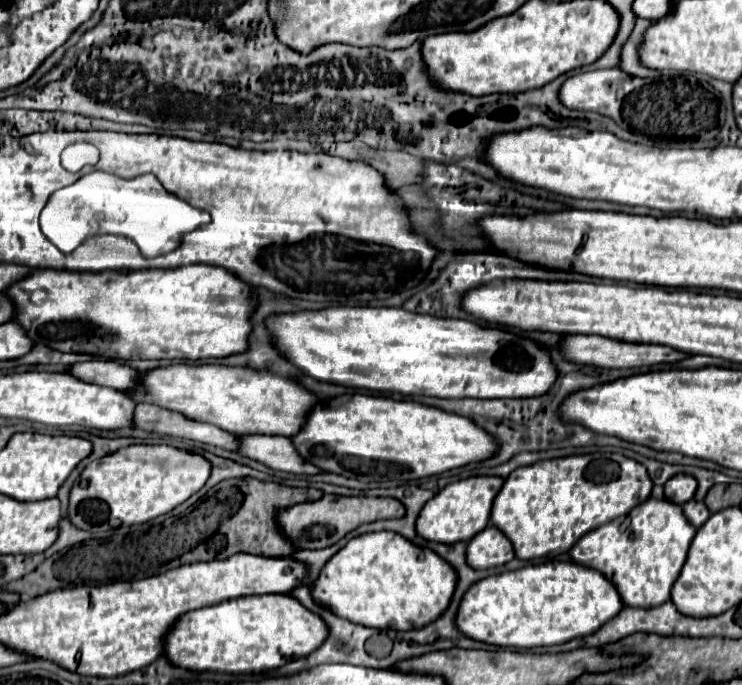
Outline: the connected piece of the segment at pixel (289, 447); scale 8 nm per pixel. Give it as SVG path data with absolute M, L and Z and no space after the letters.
M256 435L256 437L242 437L242 443L244 443L244 447L240 449L242 455L256 459L270 469L286 471L286 473L294 473L294 475L322 473L320 467L308 463L302 455L298 455L292 439Z

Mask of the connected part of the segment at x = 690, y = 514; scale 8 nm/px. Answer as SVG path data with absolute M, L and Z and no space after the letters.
M694 499L688 501L688 503L684 503L684 505L682 505L682 511L684 511L686 519L690 521L690 525L694 525L696 529L710 517L706 505L704 505L704 503L696 503Z

